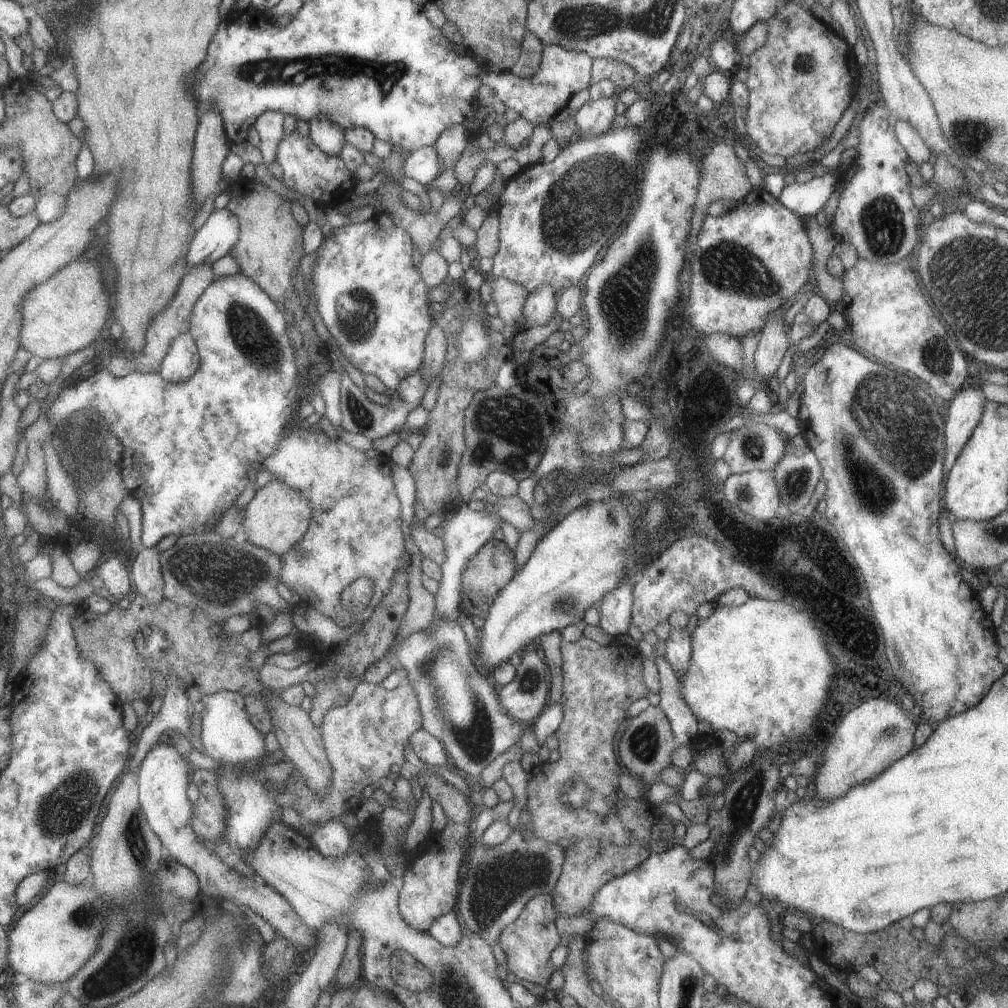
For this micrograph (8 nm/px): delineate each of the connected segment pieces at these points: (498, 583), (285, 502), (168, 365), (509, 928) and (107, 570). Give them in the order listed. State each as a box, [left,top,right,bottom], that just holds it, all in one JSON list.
[[460,539,515,619],[243,479,314,556],[160,333,202,384],[498,894,559,994],[95,555,134,602]]

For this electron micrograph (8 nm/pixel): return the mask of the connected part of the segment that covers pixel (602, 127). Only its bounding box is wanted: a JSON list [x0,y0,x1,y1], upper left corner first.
[572,97,615,137]

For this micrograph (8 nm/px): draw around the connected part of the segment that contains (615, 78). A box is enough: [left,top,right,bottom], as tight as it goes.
[590,59,635,89]

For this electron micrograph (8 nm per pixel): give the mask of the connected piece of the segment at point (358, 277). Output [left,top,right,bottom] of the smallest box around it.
[311,213,435,391]

